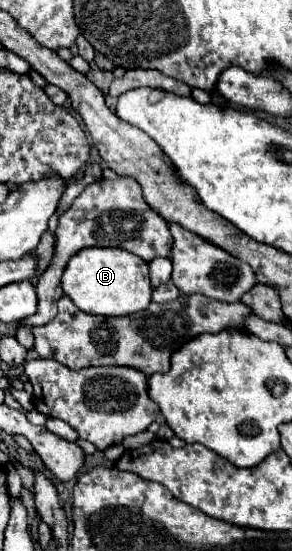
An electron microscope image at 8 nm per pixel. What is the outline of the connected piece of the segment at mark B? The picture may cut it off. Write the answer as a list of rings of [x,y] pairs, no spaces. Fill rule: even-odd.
[[[89,247],[71,257],[61,279],[61,287],[71,301],[89,315],[123,317],[143,311],[151,303],[149,265],[141,257],[117,247]]]

